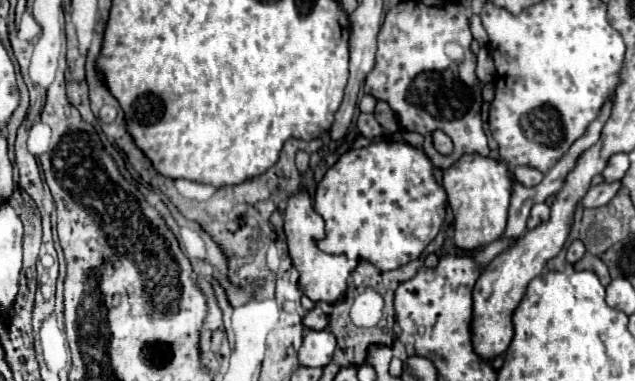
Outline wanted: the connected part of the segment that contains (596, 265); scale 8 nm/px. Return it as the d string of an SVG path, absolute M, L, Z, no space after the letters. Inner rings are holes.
M586 253L576 265L574 269L588 269L588 271L594 271L598 275L598 279L602 281L602 285L606 287L610 283L610 275L608 275L608 267L604 265L604 261L592 253Z

